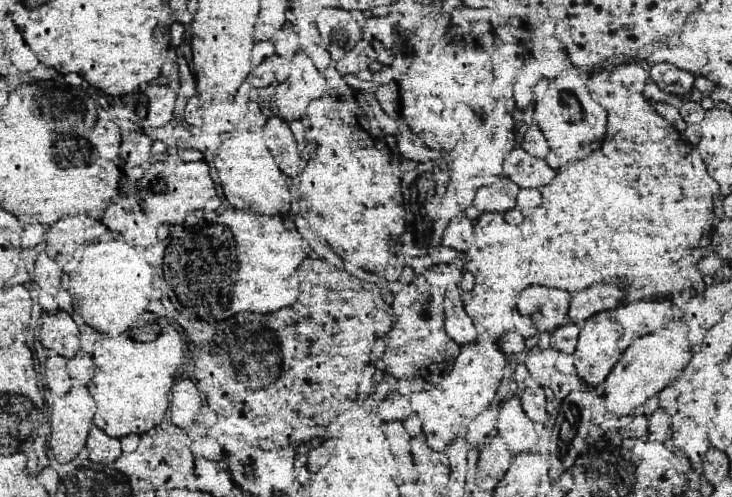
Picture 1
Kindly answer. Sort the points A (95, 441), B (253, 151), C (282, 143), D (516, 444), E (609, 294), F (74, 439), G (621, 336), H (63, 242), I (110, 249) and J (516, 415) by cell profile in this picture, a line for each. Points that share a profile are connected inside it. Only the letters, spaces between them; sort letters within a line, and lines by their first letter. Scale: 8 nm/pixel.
A
B
C
D J
E
F
G
H
I

